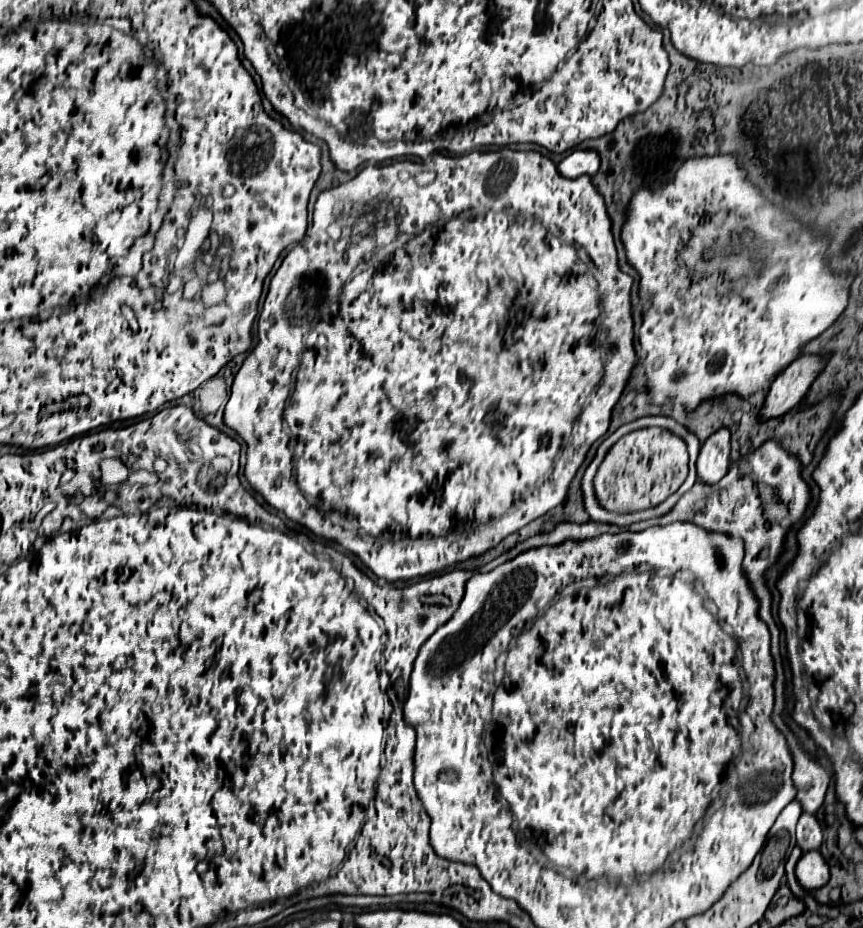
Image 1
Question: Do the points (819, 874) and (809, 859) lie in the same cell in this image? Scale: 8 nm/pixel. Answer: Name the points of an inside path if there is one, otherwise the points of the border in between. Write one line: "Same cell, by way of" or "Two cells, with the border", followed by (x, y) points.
Same cell, by way of (818, 864)

